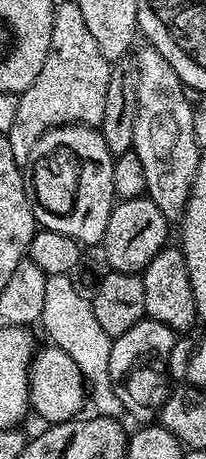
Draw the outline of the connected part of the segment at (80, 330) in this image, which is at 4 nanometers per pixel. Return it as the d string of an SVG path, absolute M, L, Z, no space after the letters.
M51 276L47 282L47 291L43 302L43 314L41 315L40 327L45 327L48 343L54 344L59 350L64 350L66 354L79 366L87 385L88 395L91 397L91 404L94 404L96 411L102 416L112 416L114 418L122 415L123 409L115 390L111 386L111 346L114 337L99 326L95 318L95 310L92 303L73 285L74 277Z

